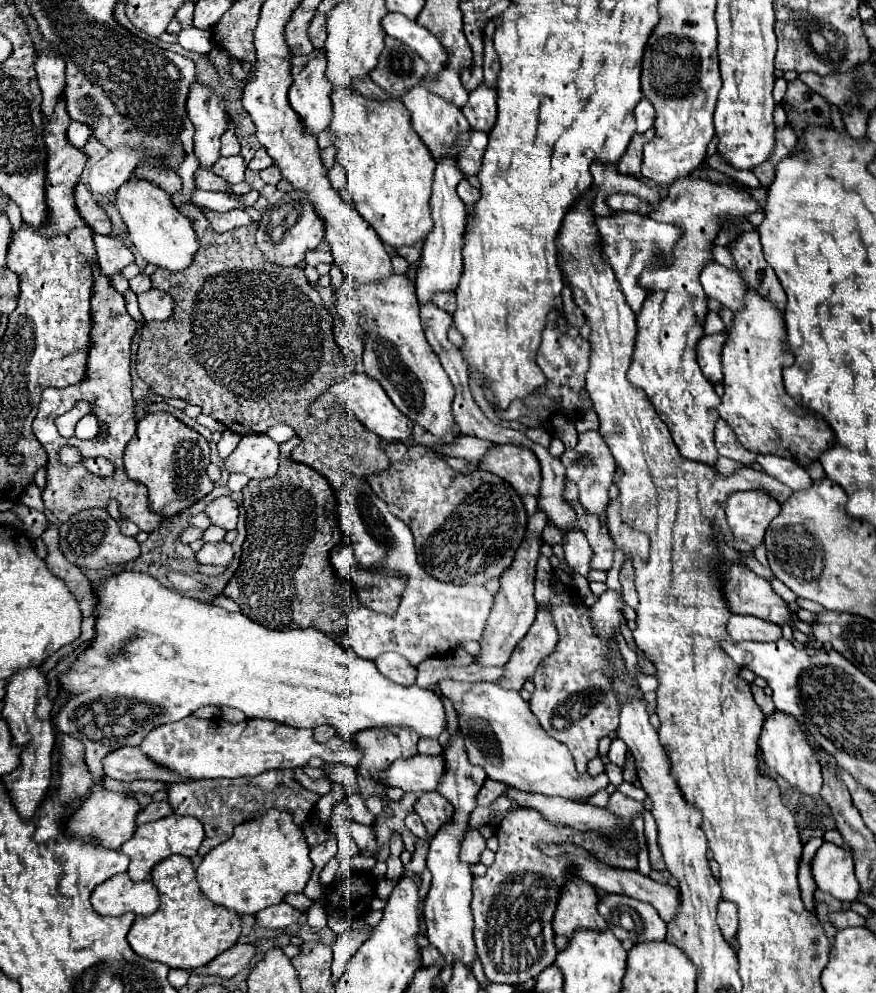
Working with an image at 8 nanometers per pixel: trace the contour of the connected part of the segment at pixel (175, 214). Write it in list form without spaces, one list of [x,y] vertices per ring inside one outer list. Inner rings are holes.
[[[129,179],[117,189],[115,207],[119,209],[127,225],[131,243],[137,247],[137,251],[147,263],[159,269],[167,269],[169,273],[177,273],[191,265],[199,249],[199,239],[193,231],[191,221],[175,209],[171,197],[163,189],[143,179]]]

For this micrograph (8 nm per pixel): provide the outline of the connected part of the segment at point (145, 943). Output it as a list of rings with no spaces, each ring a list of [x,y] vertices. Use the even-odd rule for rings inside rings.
[[[167,857],[167,861],[155,865],[151,879],[159,891],[161,905],[153,915],[137,917],[127,933],[127,941],[137,955],[189,971],[207,965],[235,945],[241,933],[239,915],[207,901],[195,879],[193,863],[187,857]]]

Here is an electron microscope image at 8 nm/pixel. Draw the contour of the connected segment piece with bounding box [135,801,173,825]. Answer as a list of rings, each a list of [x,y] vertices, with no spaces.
[[[161,801],[161,803],[149,803],[135,819],[137,825],[143,825],[143,823],[149,823],[149,821],[157,821],[157,819],[163,819],[167,815],[171,815],[173,809],[167,801]]]

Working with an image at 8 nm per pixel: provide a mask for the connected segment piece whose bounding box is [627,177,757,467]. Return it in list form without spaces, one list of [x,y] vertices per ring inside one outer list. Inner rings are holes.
[[[683,177],[669,187],[667,199],[661,199],[657,209],[649,213],[655,221],[679,225],[683,237],[667,259],[669,267],[647,269],[639,277],[641,287],[651,289],[653,293],[645,299],[643,309],[637,315],[639,333],[627,379],[645,389],[659,417],[667,423],[681,455],[709,467],[719,459],[715,449],[715,423],[719,419],[717,407],[721,399],[713,391],[713,383],[701,373],[695,359],[697,341],[703,337],[701,323],[705,323],[707,315],[707,297],[699,283],[699,273],[703,265],[711,261],[711,241],[719,233],[717,217],[751,215],[753,211],[757,211],[757,203],[731,185]]]

